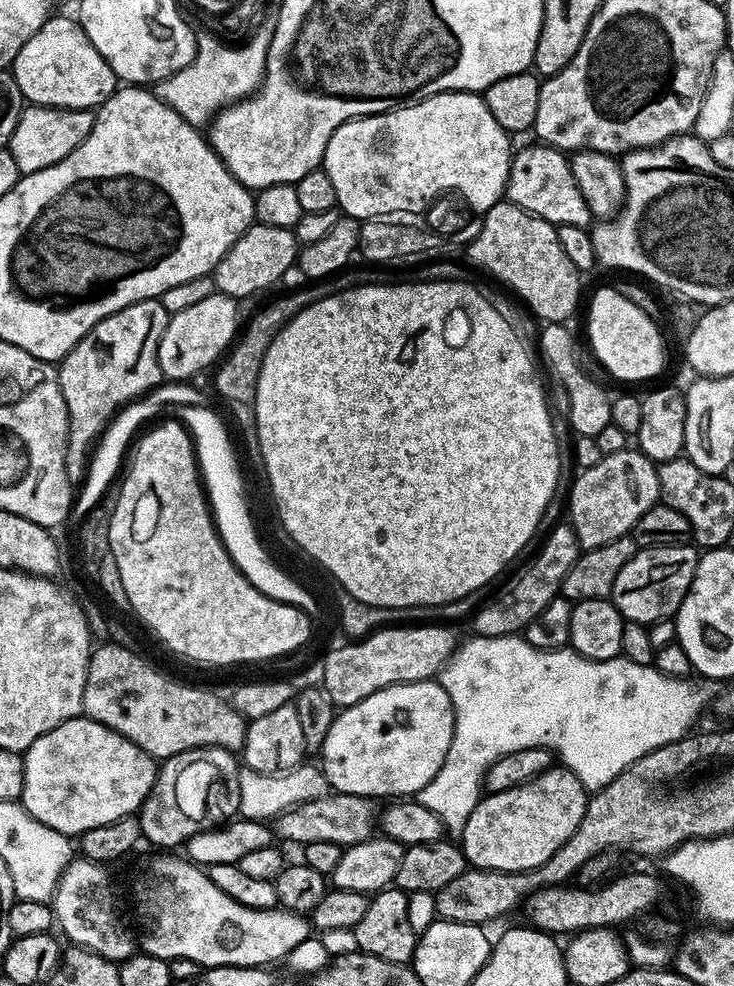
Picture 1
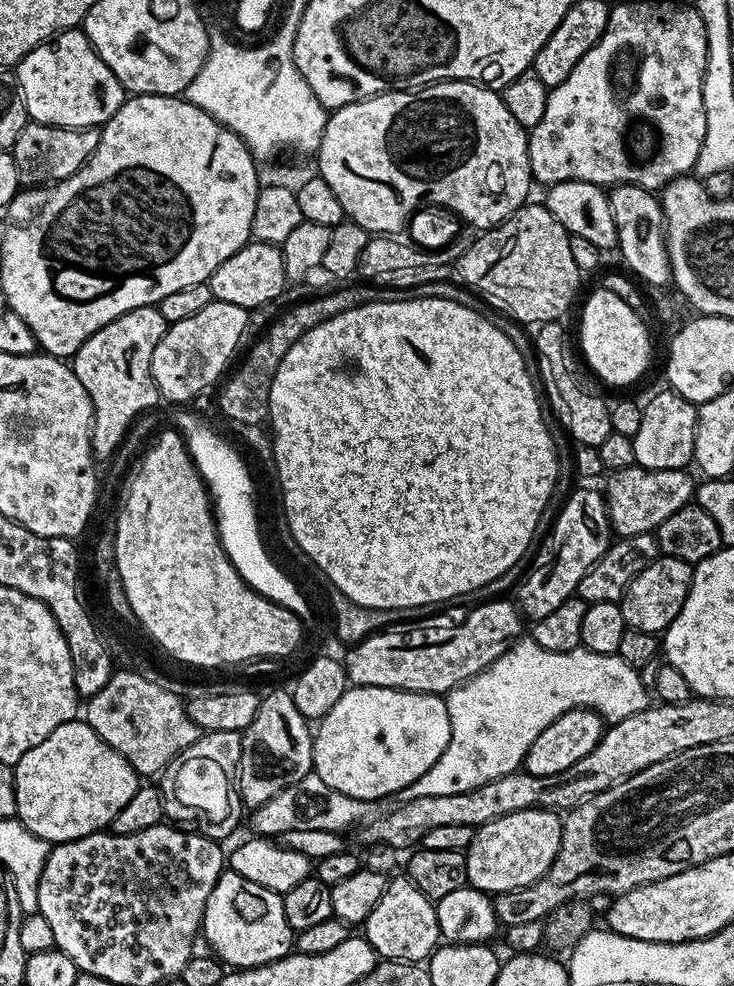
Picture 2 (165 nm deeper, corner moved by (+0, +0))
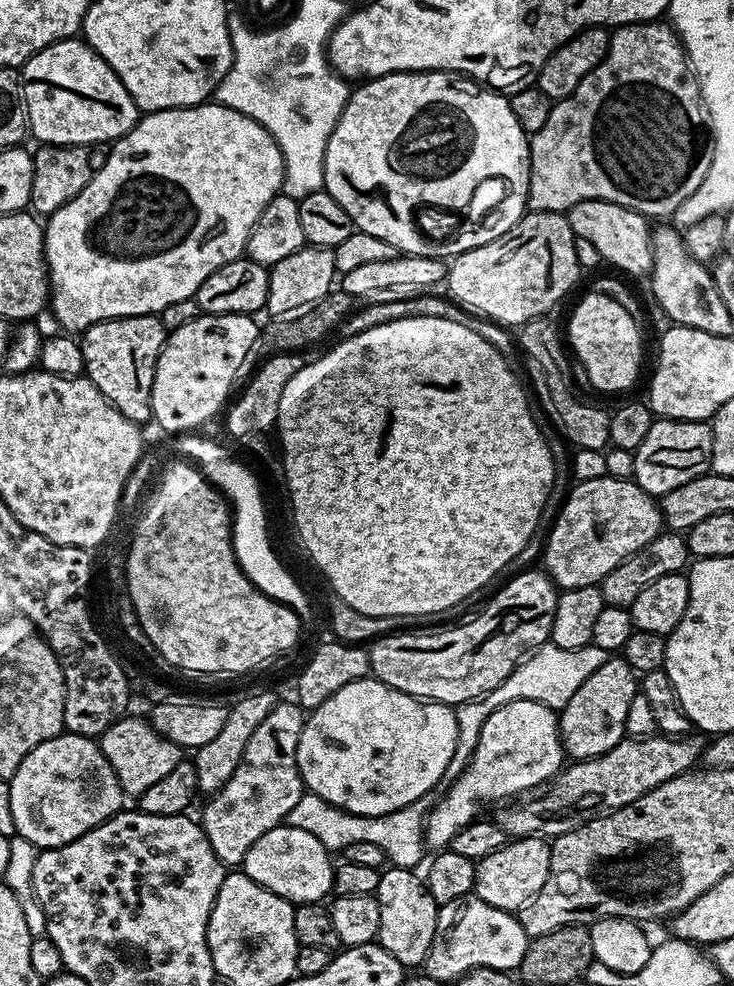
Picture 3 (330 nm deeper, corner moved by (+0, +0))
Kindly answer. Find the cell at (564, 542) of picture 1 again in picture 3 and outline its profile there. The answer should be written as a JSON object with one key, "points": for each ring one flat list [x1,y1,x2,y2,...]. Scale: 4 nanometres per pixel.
{"points":[[606,475,593,480,582,480,569,491,560,514,556,517,556,523,549,531,542,553,542,564,557,589,599,585,600,580,606,578,606,574,610,574,614,566,618,566,618,562,626,562,630,554,654,542,654,538,660,535,664,527,664,516,660,512,659,503,640,489,635,479,619,480]]}

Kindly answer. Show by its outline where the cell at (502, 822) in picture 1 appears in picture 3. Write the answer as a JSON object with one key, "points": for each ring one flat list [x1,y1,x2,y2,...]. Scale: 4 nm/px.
{"points":[[521,836,509,839,494,854,482,858,476,865,474,895,503,912,515,913,542,890,550,870,552,849,547,839,539,836]]}

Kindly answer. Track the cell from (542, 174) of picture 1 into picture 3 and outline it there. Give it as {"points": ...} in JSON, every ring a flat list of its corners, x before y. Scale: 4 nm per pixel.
{"points":[[579,200,568,209,568,221,576,238,587,238,598,250,605,265,613,264,621,273,629,272,632,276,651,273,652,265,652,232,649,221,639,212,618,206,605,200]]}

